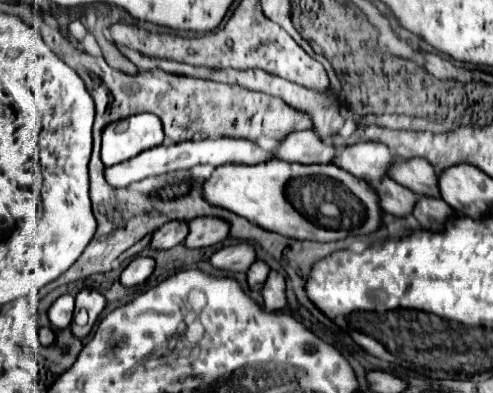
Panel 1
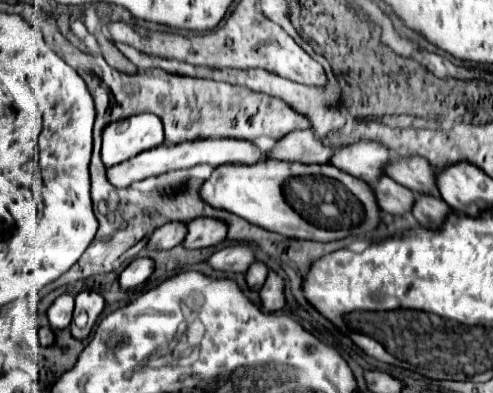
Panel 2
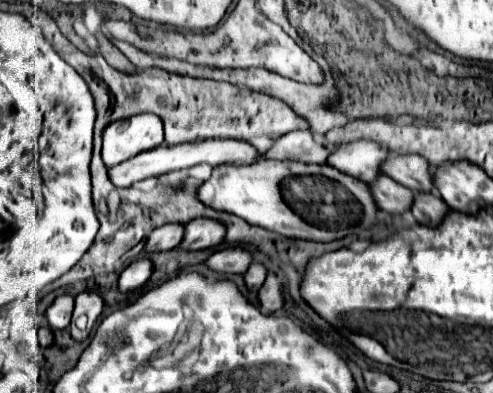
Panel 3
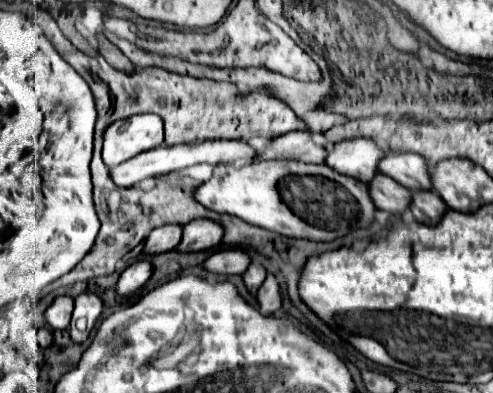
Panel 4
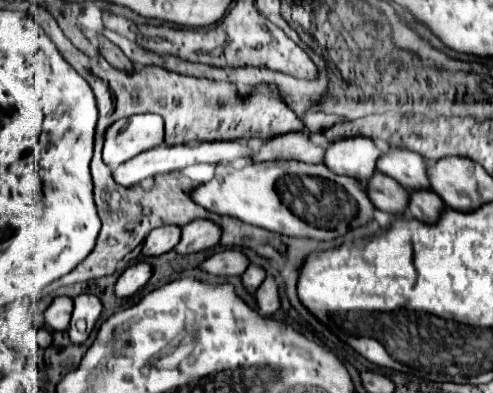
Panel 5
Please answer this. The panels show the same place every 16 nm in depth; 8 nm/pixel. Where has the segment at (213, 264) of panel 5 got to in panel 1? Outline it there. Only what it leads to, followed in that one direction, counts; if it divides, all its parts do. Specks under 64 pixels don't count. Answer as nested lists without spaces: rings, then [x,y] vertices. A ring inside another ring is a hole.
[[[242,242],[242,244],[226,246],[216,254],[212,254],[210,264],[216,270],[224,270],[224,272],[246,272],[254,260],[256,260],[254,248],[248,242]]]

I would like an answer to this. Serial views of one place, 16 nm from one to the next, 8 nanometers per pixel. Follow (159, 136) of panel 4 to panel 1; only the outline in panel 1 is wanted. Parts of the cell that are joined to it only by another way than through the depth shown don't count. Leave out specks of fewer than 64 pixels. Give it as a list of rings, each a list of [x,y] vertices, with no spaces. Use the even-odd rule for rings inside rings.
[[[136,114],[126,120],[112,122],[102,134],[102,162],[114,166],[136,154],[160,146],[164,140],[162,122],[152,114]]]

